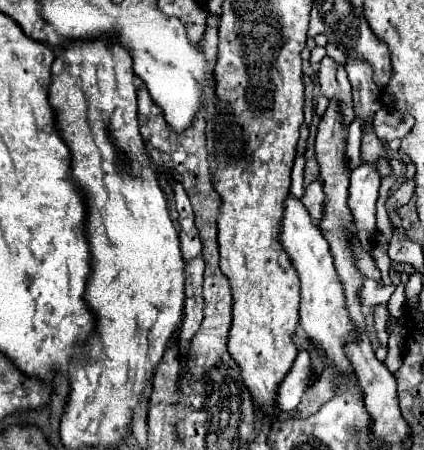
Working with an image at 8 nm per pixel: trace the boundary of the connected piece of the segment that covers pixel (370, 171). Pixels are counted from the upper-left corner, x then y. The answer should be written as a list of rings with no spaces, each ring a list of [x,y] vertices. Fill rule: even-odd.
[[[361,163],[349,175],[349,209],[355,219],[357,231],[375,231],[375,201],[381,185],[379,169]]]

